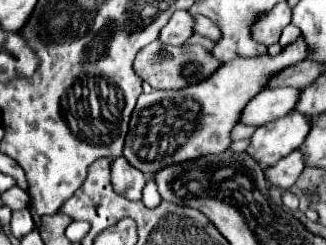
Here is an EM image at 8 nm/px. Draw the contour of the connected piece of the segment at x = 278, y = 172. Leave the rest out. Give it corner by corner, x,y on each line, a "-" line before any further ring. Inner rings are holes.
296,150
279,160
274,166
266,168
264,175
270,185
289,190
304,168
303,154

